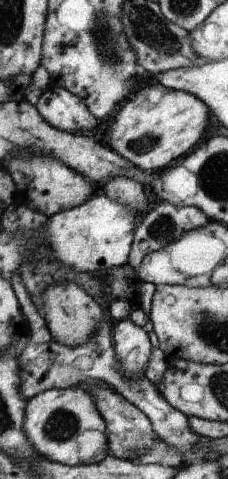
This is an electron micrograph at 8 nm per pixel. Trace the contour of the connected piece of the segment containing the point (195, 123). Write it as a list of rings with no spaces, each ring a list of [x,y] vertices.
[[[159,82],[135,91],[114,116],[105,140],[121,157],[144,172],[166,171],[180,159],[192,154],[206,139],[210,125],[210,107],[195,94],[172,90]]]

